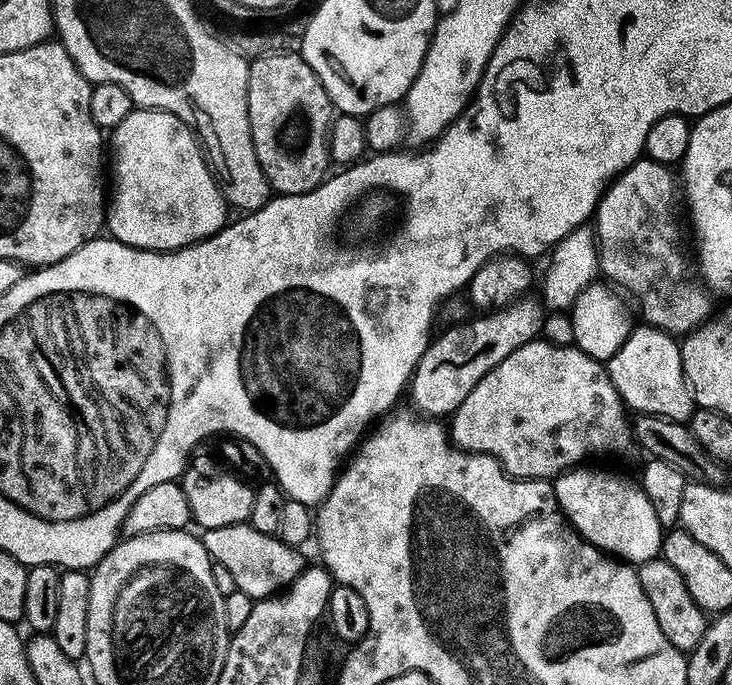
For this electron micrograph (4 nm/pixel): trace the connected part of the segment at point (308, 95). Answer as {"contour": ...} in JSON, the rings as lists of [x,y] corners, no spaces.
{"contour":[[[270,52],[249,63],[248,113],[250,134],[254,138],[254,154],[258,154],[258,166],[262,166],[262,174],[266,174],[268,187],[273,193],[282,196],[306,194],[324,183],[330,172],[328,141],[334,109],[318,74],[314,74],[301,53]]]}

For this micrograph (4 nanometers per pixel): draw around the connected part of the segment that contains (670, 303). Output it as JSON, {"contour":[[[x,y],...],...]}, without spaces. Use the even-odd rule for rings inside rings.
{"contour":[[[647,158],[635,160],[609,183],[601,196],[594,213],[594,231],[600,249],[599,275],[609,285],[636,299],[645,325],[673,334],[687,334],[709,319],[714,309],[713,297],[694,275],[693,265],[692,268],[688,265],[680,241],[676,192],[678,196],[678,180],[669,165]]]}

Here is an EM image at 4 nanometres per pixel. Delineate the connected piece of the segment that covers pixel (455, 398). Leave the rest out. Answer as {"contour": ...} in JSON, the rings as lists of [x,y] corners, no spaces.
{"contour":[[[525,294],[506,308],[477,316],[480,317],[469,324],[456,324],[446,329],[437,340],[435,337],[429,343],[422,354],[410,381],[411,407],[417,413],[430,418],[444,418],[440,416],[455,413],[470,390],[488,371],[518,347],[526,346],[541,335],[546,314],[537,297],[535,300],[532,294]]]}

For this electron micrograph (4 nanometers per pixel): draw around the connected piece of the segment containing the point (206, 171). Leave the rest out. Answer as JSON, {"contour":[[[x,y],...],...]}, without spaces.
{"contour":[[[140,108],[133,110],[116,129],[116,201],[109,203],[106,208],[106,228],[111,239],[120,240],[132,248],[139,248],[149,252],[175,252],[177,248],[188,248],[191,244],[199,244],[202,240],[208,240],[216,232],[219,232],[226,223],[224,208],[226,201],[220,193],[220,185],[198,143],[198,137],[187,124],[183,124],[178,117],[169,112],[162,112],[155,108]]]}

